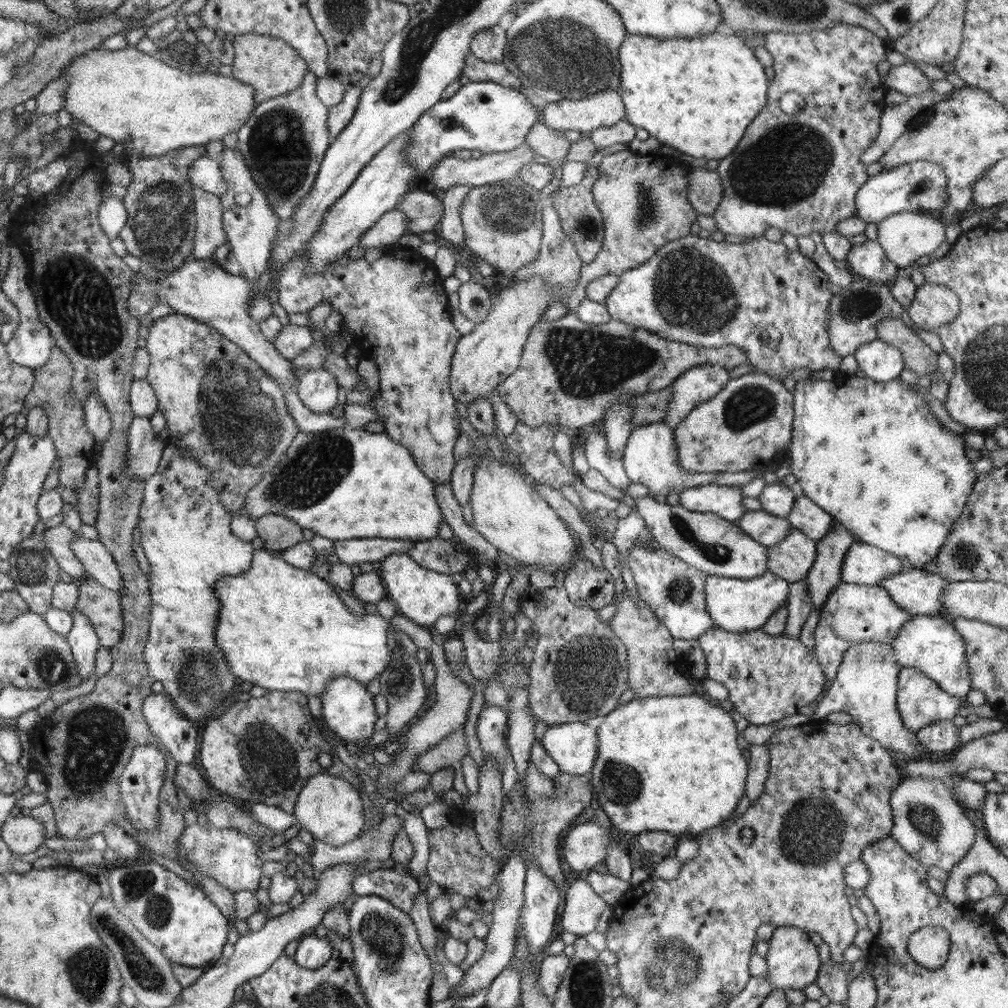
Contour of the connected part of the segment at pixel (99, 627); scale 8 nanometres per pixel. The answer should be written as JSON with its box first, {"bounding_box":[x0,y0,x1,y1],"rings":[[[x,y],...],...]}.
{"bounding_box":[74,576,124,648],"rings":[[[90,576],[76,583],[78,600],[74,609],[90,619],[102,646],[110,648],[118,644],[124,630],[120,595],[104,588]]]}

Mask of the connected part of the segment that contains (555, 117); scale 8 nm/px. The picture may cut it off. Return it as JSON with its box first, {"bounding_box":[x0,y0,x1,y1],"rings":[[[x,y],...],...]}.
{"bounding_box":[541,90,625,132],"rings":[[[604,90],[579,100],[560,99],[543,103],[543,106],[541,120],[556,132],[591,132],[600,127],[614,126],[625,119],[622,98],[614,90]]]}

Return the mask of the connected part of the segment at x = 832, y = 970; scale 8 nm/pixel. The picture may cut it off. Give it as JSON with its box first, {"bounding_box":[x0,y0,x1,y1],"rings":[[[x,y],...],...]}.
{"bounding_box":[815,959,848,1002],"rings":[[[830,959],[821,964],[815,983],[822,988],[822,992],[830,999],[830,1002],[847,1002],[848,975],[842,969],[841,963]]]}

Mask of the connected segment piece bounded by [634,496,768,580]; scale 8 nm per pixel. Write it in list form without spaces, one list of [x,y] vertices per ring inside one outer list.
[[[652,497],[634,498],[636,512],[651,531],[660,548],[707,575],[732,579],[754,579],[766,572],[768,547],[746,535],[742,527],[714,513],[688,510],[682,505],[657,502]]]

